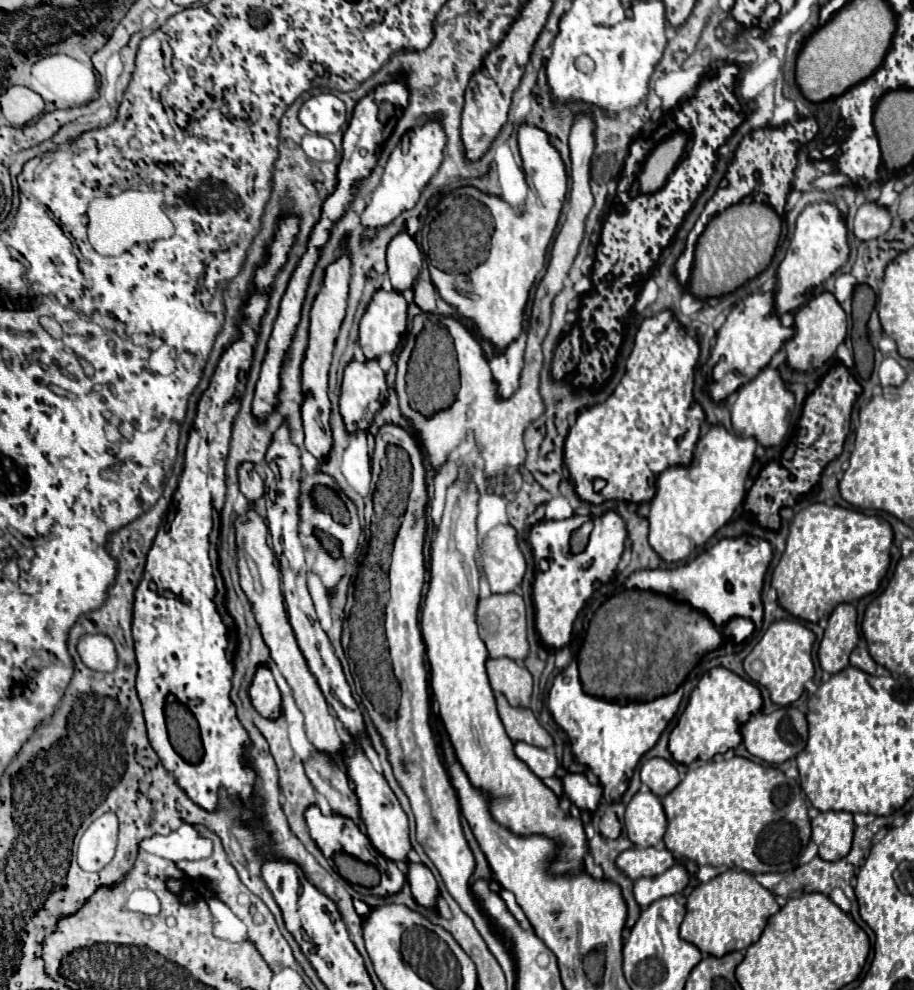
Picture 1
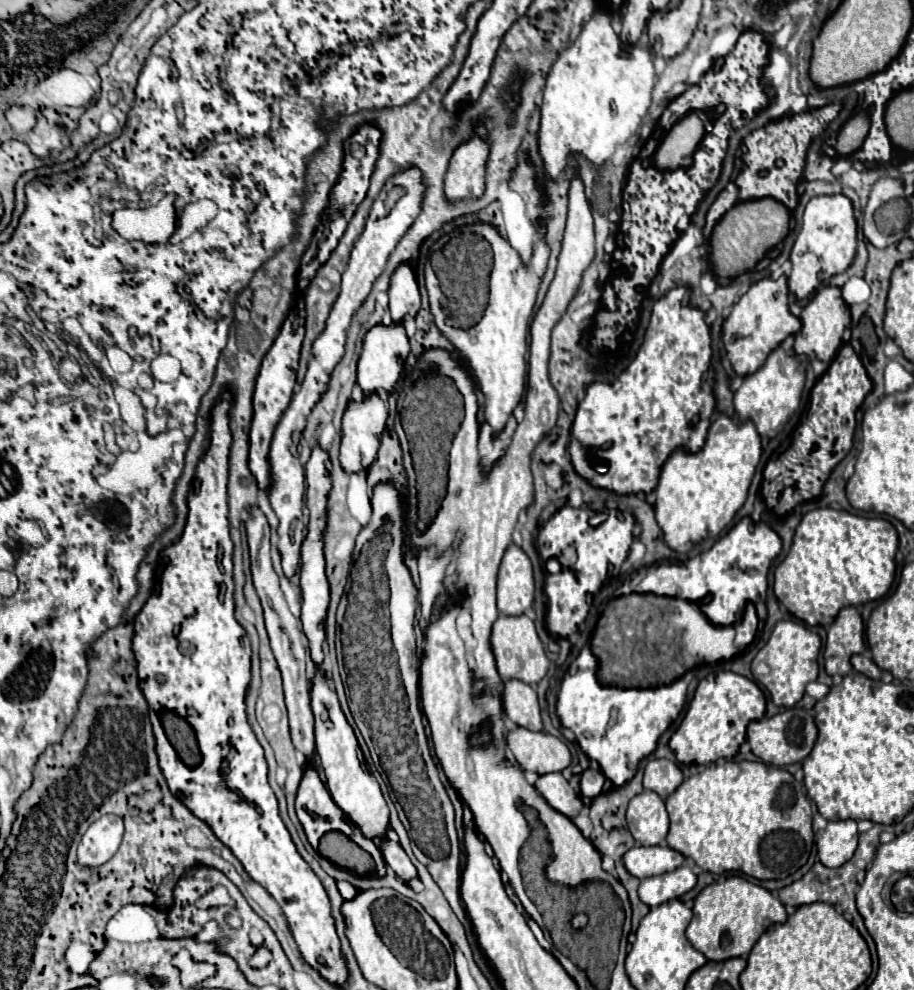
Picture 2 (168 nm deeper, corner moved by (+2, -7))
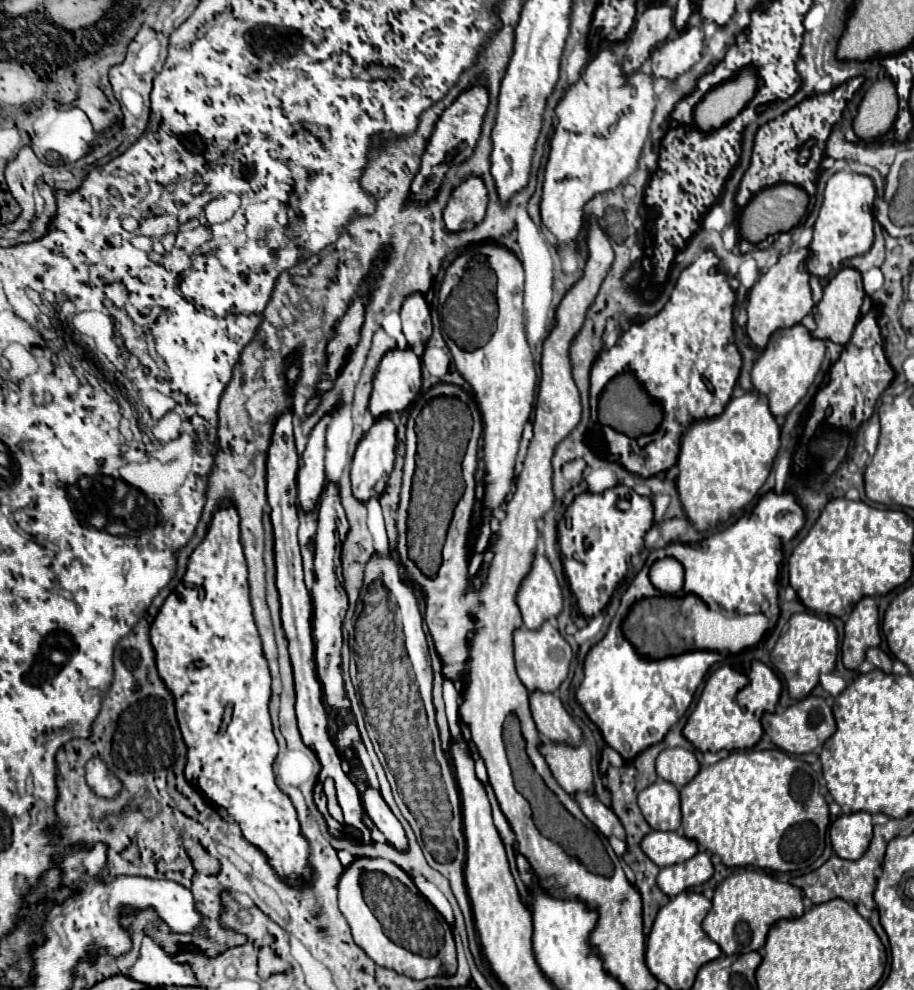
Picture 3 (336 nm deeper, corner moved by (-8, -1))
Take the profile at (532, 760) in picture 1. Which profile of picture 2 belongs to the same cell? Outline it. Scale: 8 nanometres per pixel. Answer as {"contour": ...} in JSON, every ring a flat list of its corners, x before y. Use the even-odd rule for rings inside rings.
{"contour":[[548,772,540,774,534,784,536,792,558,812,566,816,574,816,582,810,582,800,574,792,574,788,566,782,566,778,560,772]]}

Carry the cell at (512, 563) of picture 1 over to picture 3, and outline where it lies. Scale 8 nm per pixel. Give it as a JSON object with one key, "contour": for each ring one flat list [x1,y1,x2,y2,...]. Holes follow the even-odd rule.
{"contour":[[534,556,532,572,520,586,516,600,522,612,524,628,528,630,538,630,546,620,560,616,564,608,564,596,552,566,544,556]]}

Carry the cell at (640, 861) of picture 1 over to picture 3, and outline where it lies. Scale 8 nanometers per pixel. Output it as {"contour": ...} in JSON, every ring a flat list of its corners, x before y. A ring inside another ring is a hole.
{"contour":[[652,830,644,840,642,840,644,854,656,862,660,868,672,866,678,862,684,862,692,858,698,852,698,842,686,836,680,836,678,832,662,832,662,830]]}

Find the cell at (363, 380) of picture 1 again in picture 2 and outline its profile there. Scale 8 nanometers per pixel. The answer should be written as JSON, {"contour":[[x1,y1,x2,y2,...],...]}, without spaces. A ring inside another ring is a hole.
{"contour":[[378,392,364,394,360,402,358,400,348,402,344,410,344,418,342,418,342,442,340,442,340,464,346,472,364,470,374,462,380,436,386,426,386,418,388,418,388,410,384,400,378,396]]}

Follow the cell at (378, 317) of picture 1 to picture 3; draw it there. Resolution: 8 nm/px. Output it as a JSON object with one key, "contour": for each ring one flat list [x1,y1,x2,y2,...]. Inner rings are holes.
{"contour":[[408,348,408,350,390,350,386,352,386,356,380,362,378,374,374,378,374,390,370,396,370,414,374,420,380,418,390,418,396,412,406,410,418,396,420,388,422,388,422,372,420,372,422,364,420,358]]}

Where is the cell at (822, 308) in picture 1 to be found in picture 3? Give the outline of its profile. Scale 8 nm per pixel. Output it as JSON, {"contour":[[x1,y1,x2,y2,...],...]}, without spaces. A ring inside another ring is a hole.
{"contour":[[842,268,824,288,824,296,818,302,818,312,814,314,816,330,812,336,822,340,832,340,836,344,846,344,854,332,854,326,860,318,860,308,864,302,864,288,862,288,862,276,856,268]]}

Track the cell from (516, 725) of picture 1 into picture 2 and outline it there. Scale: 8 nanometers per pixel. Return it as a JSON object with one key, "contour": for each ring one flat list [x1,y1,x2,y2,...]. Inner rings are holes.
{"contour":[[518,726,506,734,506,746,514,754,514,760,534,774,562,772,570,764,566,744,546,732,532,732]]}

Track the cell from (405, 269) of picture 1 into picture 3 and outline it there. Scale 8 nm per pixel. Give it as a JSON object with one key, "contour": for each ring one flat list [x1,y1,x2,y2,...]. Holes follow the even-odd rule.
{"contour":[[420,294,408,296,400,310,402,318,402,332,408,340,410,348,424,346,432,336,432,322,430,322,430,310,426,306,426,300]]}

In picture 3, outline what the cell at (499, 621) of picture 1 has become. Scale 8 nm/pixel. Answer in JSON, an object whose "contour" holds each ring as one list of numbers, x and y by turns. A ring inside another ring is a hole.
{"contour":[[548,622,540,632,528,632,526,628,516,630,514,634,514,658,516,658,516,670,522,680,522,684,528,688,528,692,556,692,560,684,566,680,572,660,572,648,570,644,560,636,558,628]]}

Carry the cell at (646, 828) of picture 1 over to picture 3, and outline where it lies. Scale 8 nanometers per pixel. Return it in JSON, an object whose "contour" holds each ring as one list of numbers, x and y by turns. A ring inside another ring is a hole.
{"contour":[[658,778,638,794,638,806,654,830,680,828,680,794,674,784]]}

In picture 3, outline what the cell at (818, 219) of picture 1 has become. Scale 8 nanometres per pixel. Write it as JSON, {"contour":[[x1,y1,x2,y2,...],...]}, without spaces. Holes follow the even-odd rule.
{"contour":[[840,170,828,180,824,202,818,220,814,224,810,256,806,260,806,268,810,274,826,278,832,272,840,270,840,264,844,260,870,250,874,242,874,200,876,200,876,186,874,180,866,174]]}

